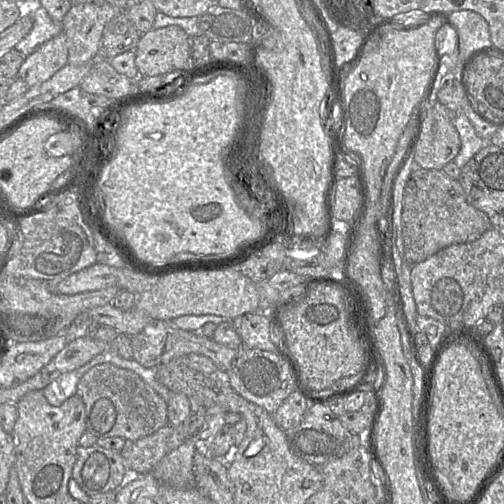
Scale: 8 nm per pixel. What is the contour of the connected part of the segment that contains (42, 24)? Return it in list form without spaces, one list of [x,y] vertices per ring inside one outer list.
[[[29,4],[25,9],[29,9],[32,15],[33,27],[15,48],[27,57],[41,44],[60,34],[62,26],[53,21],[46,9],[39,4]]]

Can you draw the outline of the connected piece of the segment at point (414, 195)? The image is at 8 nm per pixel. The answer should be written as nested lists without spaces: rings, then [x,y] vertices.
[[[413,170],[402,205],[402,236],[409,265],[414,266],[450,245],[475,241],[490,228],[488,216],[467,202],[458,179],[450,178],[443,170]]]

